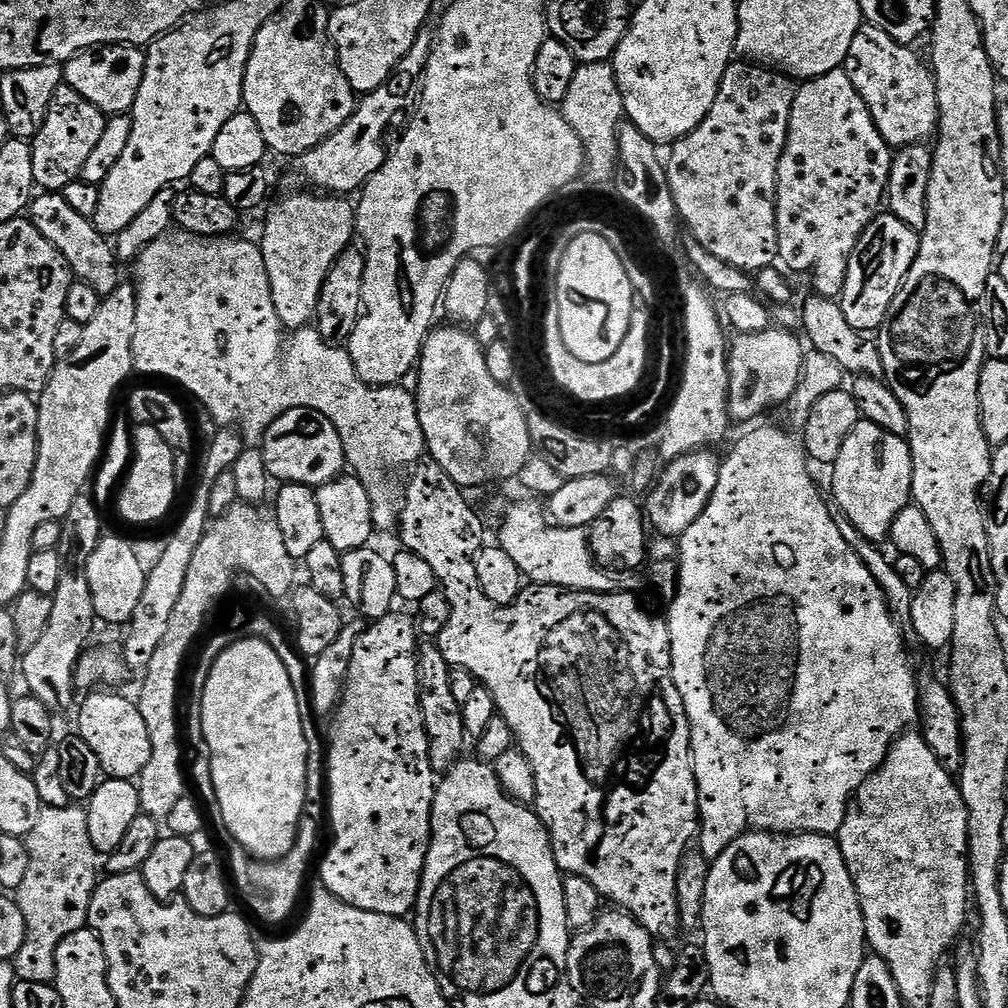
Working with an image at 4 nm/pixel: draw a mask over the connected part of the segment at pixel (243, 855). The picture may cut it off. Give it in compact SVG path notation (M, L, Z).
M308 814L300 821L295 846L281 860L257 860L237 840L227 841L226 864L230 869L235 891L244 895L245 902L252 907L252 912L258 919L265 920L268 924L280 924L291 918L292 911L300 900L300 891L304 888L304 879L308 876L308 867L312 864L312 855L316 852L319 840L320 824L312 814Z

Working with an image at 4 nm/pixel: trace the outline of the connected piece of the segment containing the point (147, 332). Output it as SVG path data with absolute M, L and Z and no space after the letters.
M179 230L173 231L171 234L167 236L163 236L161 240L154 241L153 244L148 246L146 250L142 250L142 254L137 256L134 261L134 267L136 267L136 280L134 279L134 287L136 290L136 305L138 306L138 318L136 319L136 333L134 334L134 342L132 343L132 367L135 369L137 373L141 372L144 376L165 376L168 380L173 380L176 384L181 384L182 387L185 388L186 391L189 392L192 396L197 396L198 399L201 400L202 403L208 407L208 412L213 416L214 419L217 420L218 425L220 426L236 426L232 424L236 424L240 420L240 424L244 428L260 428L261 431L267 431L270 426L274 424L282 416L282 414L289 413L290 410L294 409L314 409L316 413L322 414L323 417L330 418L330 422L333 423L334 428L338 431L338 438L342 438L342 450L344 451L344 459L346 461L347 467L351 469L351 471L355 474L359 480L364 483L368 488L368 493L370 494L370 502L372 503L372 527L375 529L377 533L380 532L388 532L397 527L400 522L400 509L401 505L398 503L398 492L396 496L396 492L394 489L388 485L388 480L384 477L384 472L396 472L399 468L408 468L411 469L413 466L419 465L421 463L422 457L426 452L425 440L423 436L422 423L419 422L419 412L416 409L416 398L413 393L408 392L406 389L401 386L369 386L366 382L362 382L362 378L358 374L358 370L354 366L354 362L350 358L350 354L348 353L347 347L344 346L333 346L331 344L327 344L325 339L320 336L320 333L316 331L315 327L308 326L301 331L297 331L295 333L294 338L296 338L296 344L292 344L288 348L288 352L283 352L280 349L280 332L282 333L282 325L278 318L278 314L275 312L274 308L274 300L271 297L271 288L270 288L270 280L267 278L266 272L266 262L262 258L262 254L260 253L260 245L259 243L253 242L252 244L248 240L236 240L237 238L205 238L202 236L191 236L189 232L181 232Z

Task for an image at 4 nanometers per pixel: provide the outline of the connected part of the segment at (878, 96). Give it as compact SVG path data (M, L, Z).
M864 26L850 43L843 64L844 73L854 82L854 90L858 90L862 102L866 102L878 134L882 134L893 150L931 141L937 135L940 122L936 80L931 67L925 61L923 64L912 51L909 45L890 38L890 34Z

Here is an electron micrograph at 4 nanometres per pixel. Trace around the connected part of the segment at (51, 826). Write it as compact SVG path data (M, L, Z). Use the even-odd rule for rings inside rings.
M41 807L38 826L26 837L30 850L30 870L14 894L26 918L26 942L14 961L17 981L51 984L56 979L56 951L62 938L70 938L88 922L90 898L98 883L98 853L90 842L88 813L83 807Z

